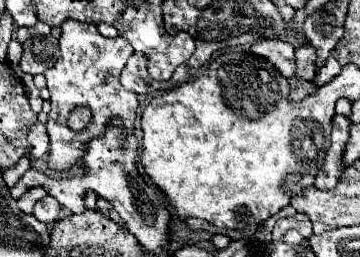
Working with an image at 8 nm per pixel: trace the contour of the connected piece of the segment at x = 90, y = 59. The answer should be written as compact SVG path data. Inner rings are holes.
M68 19L62 23L62 35L60 35L60 57L52 69L44 73L48 81L50 91L50 103L52 111L48 115L48 135L50 135L50 155L48 163L52 169L70 169L72 165L82 165L84 145L100 137L110 121L110 117L120 117L124 127L132 131L136 127L136 109L138 109L138 97L132 91L126 91L120 85L120 73L126 67L128 59L132 57L130 43L118 35L114 39L108 39L98 33L96 25ZM74 107L90 107L94 119L90 121L90 127L86 127L82 133L70 131L66 127L66 119Z

